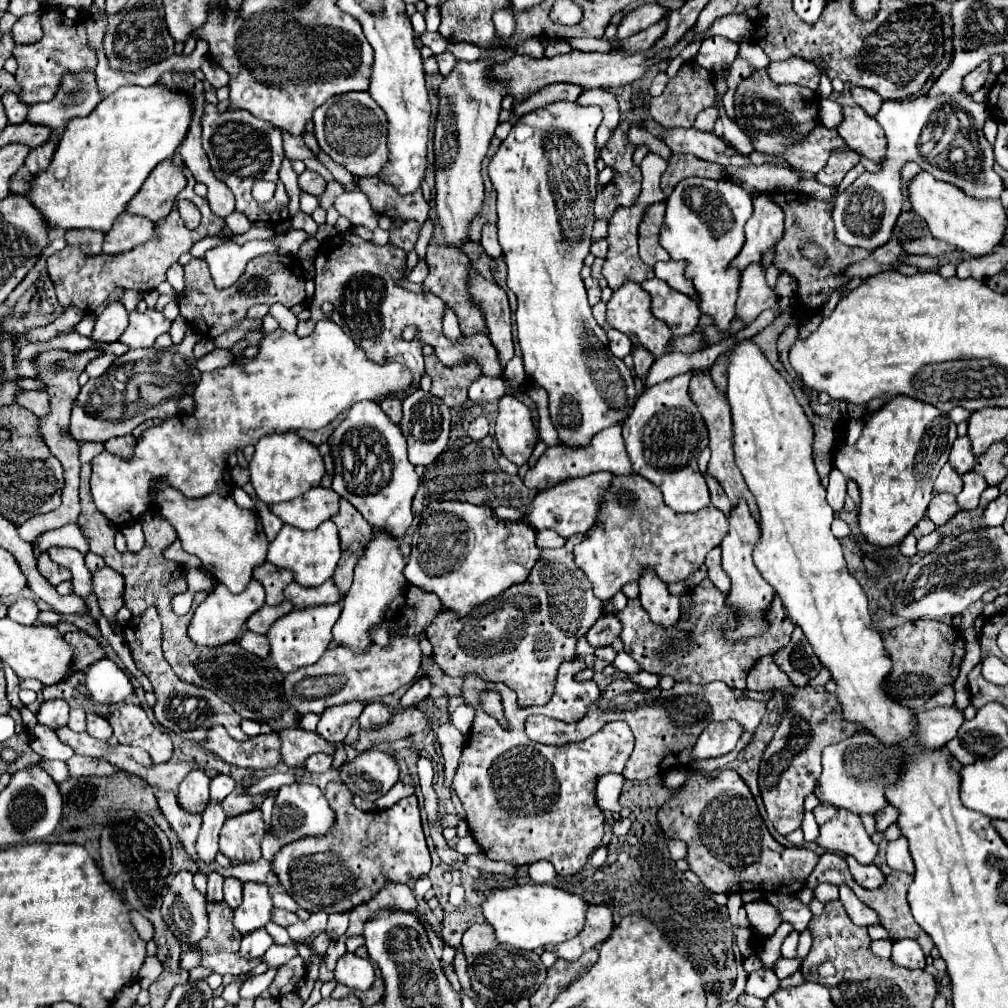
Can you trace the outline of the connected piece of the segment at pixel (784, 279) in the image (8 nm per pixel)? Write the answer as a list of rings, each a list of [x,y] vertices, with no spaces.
[[[781,272],[775,284],[775,292],[777,294],[795,294],[797,290],[797,280],[793,276],[789,276],[787,272]]]

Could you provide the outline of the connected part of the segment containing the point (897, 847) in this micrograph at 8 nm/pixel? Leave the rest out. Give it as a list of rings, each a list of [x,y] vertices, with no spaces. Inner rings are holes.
[[[897,838],[895,842],[889,842],[886,850],[886,861],[889,868],[913,874],[913,860],[909,856],[907,842],[903,838]]]

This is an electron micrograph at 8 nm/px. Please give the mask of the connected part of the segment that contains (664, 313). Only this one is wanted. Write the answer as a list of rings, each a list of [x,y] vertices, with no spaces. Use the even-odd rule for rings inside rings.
[[[659,278],[645,280],[641,284],[645,292],[651,296],[651,312],[655,318],[663,320],[675,336],[691,334],[699,322],[699,306],[693,298],[685,296],[683,292],[673,290]]]

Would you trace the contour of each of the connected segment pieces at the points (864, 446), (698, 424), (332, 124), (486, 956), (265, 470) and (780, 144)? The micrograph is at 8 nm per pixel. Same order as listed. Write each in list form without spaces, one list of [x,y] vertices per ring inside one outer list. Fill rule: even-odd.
[[[897,396],[865,422],[861,438],[853,448],[846,449],[844,459],[842,445],[837,448],[833,465],[859,486],[859,530],[869,544],[893,548],[917,526],[927,512],[937,472],[949,460],[949,448],[955,438],[955,422],[947,420],[947,416],[943,418],[943,412],[935,406]]]
[[[691,372],[651,386],[639,396],[633,412],[623,422],[623,438],[633,470],[657,484],[665,504],[675,512],[697,512],[711,502],[705,478],[697,468],[697,456],[709,444],[707,428],[689,396],[689,380]]]
[[[349,92],[345,96],[331,98],[327,104],[317,108],[317,112],[313,112],[313,124],[319,146],[325,154],[331,156],[331,160],[345,166],[357,178],[381,174],[389,158],[387,120],[385,112],[367,92]]]
[[[487,922],[467,928],[467,932],[463,934],[463,950],[469,964],[471,986],[475,992],[479,992],[483,1000],[495,1000],[499,1006],[507,1002],[515,1004],[521,998],[529,998],[545,982],[547,968],[543,966],[539,954],[503,948],[493,936],[493,928],[489,928]]]
[[[295,432],[271,434],[271,436],[263,436],[257,442],[255,456],[249,464],[249,474],[257,496],[271,506],[303,496],[309,488],[319,486],[325,474],[325,464],[317,446],[299,438]]]
[[[765,68],[753,72],[751,78],[743,80],[735,92],[735,112],[737,124],[749,134],[757,152],[781,154],[793,142],[803,140],[819,122],[817,116],[819,96],[809,88],[797,84],[777,86],[765,72]]]

